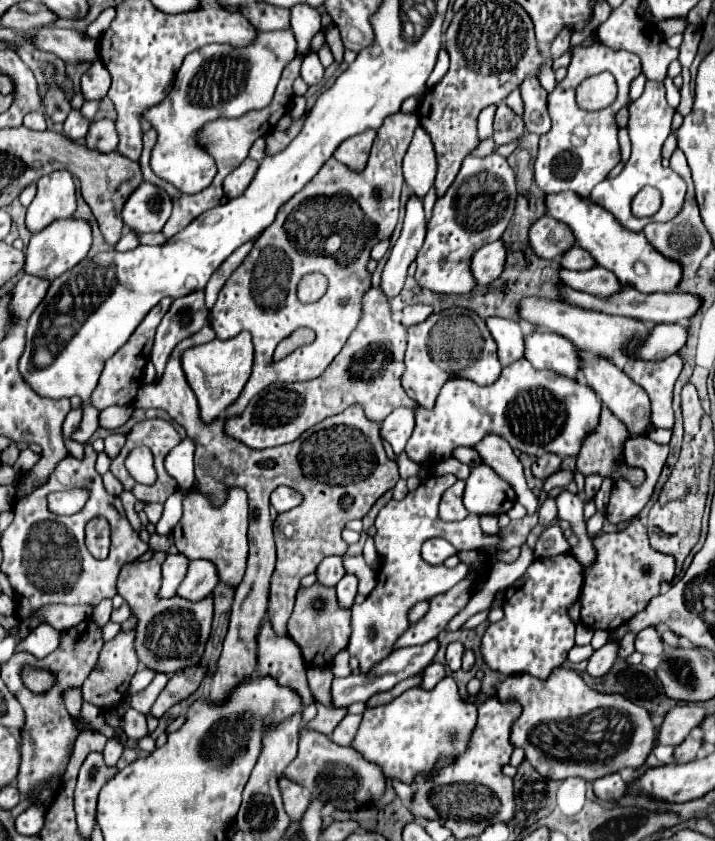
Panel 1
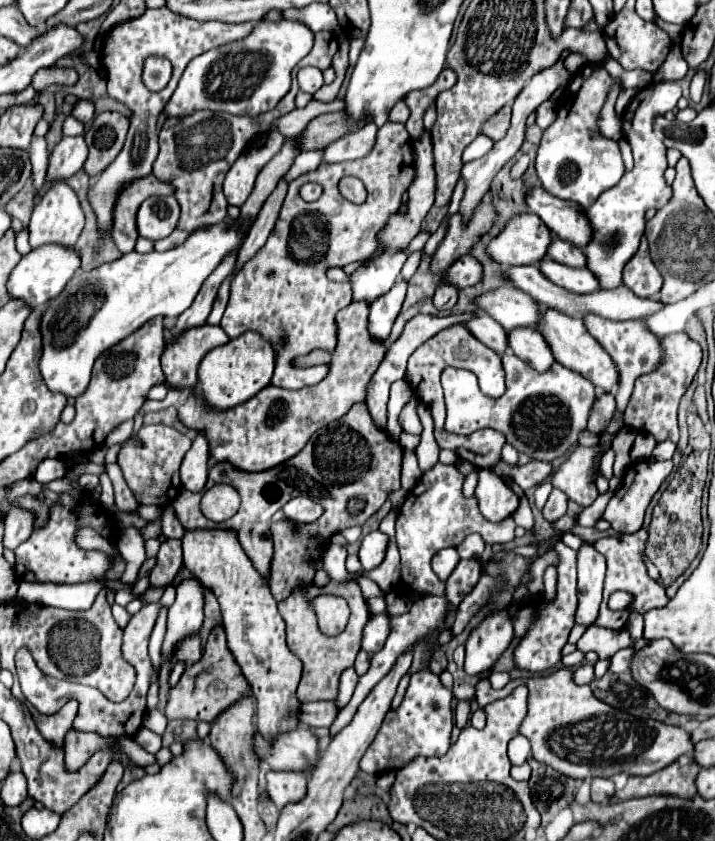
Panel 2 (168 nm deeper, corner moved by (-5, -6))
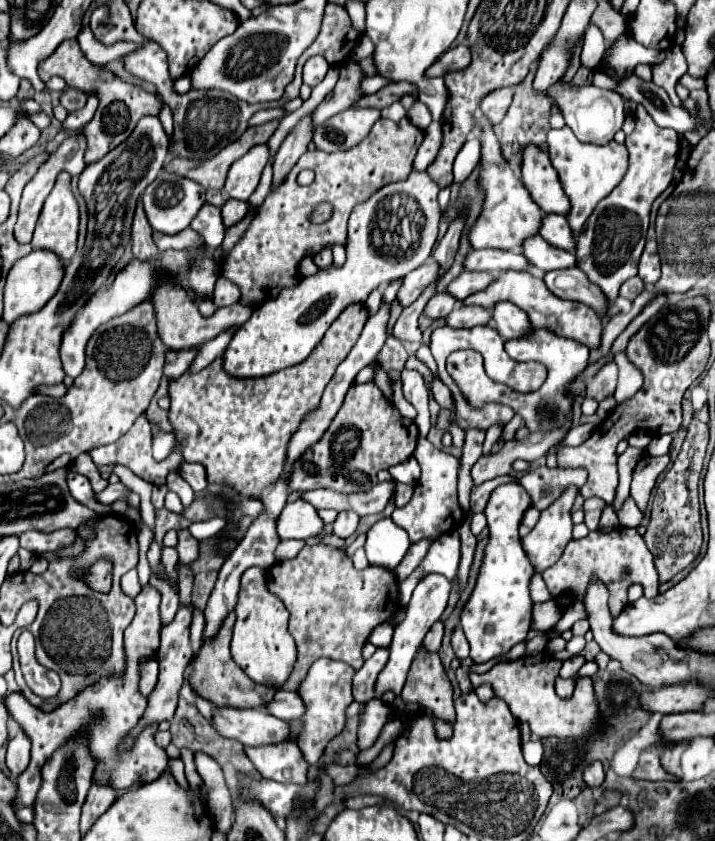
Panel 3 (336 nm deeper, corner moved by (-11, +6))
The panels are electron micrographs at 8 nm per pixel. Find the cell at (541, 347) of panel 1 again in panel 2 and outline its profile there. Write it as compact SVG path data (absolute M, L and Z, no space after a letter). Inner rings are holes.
M516 328L508 332L508 344L510 350L530 364L534 370L546 372L556 362L556 358L550 354L550 346L546 346L546 340L542 340L542 334L538 330L530 328Z

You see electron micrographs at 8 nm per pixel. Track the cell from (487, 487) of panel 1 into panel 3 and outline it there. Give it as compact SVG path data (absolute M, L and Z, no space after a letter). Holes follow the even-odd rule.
M508 482L508 484L500 484L492 492L484 508L490 540L484 548L484 560L476 578L476 586L460 614L460 624L470 644L470 658L476 664L488 662L490 658L498 654L510 652L512 646L526 640L526 634L530 630L532 598L530 598L528 586L530 586L534 568L518 536L518 528L524 518L524 512L532 506L530 502L532 498L528 498L526 490L520 484Z

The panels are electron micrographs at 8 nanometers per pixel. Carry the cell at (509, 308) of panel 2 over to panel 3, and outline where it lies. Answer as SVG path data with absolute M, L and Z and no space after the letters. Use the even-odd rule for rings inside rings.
M462 272L446 286L446 294L452 294L458 302L462 302L466 296L484 290L484 286L492 282L492 278L494 276L488 272Z

